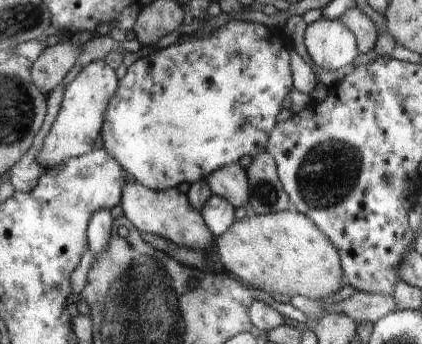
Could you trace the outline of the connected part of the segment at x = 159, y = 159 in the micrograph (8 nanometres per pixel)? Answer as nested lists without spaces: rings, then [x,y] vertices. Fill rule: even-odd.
[[[232,20],[216,29],[215,33],[211,33],[211,35],[199,37],[194,33],[184,36],[177,44],[162,50],[156,49],[147,57],[138,59],[127,68],[126,75],[119,81],[117,93],[113,95],[113,99],[105,111],[105,123],[103,123],[103,131],[101,131],[104,148],[124,166],[131,180],[141,182],[141,185],[156,191],[167,191],[178,188],[183,183],[193,184],[206,180],[208,176],[212,176],[214,172],[224,168],[225,165],[238,163],[246,156],[250,156],[252,159],[260,156],[261,153],[267,151],[267,139],[271,139],[269,133],[274,132],[273,127],[277,123],[277,115],[281,111],[283,99],[291,91],[292,61],[289,61],[289,47],[285,45],[286,40],[283,39],[283,35],[279,35],[279,32],[269,33],[269,29],[265,27],[265,21],[247,23],[247,21]]]

